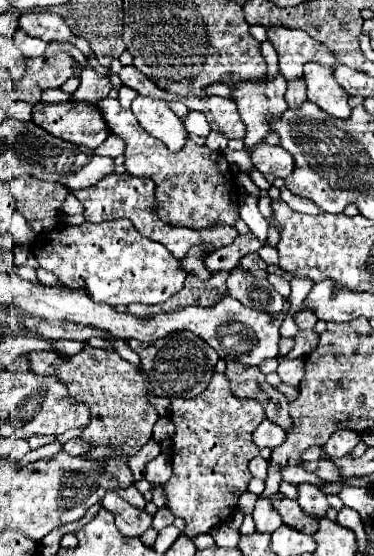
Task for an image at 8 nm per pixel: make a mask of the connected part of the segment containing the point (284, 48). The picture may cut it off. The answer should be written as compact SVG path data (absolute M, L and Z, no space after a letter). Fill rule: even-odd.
M270 27L268 41L280 57L280 73L286 81L302 79L302 67L308 61L336 67L338 61L325 45L316 43L308 33L288 27Z

